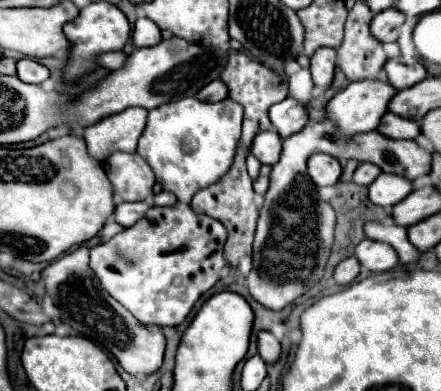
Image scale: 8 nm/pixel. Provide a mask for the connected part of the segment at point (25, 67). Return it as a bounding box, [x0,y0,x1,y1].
[16,59,50,83]

